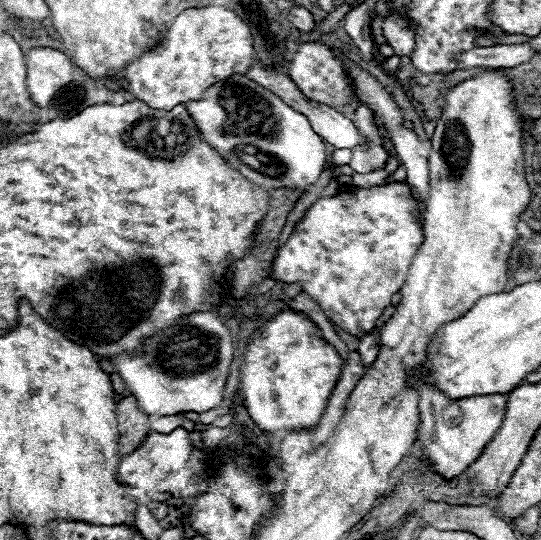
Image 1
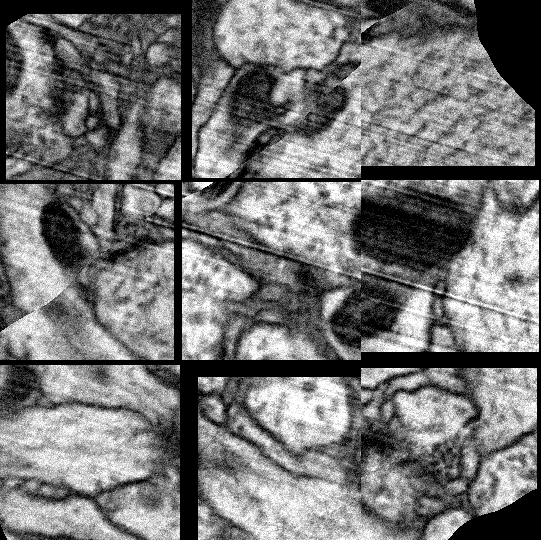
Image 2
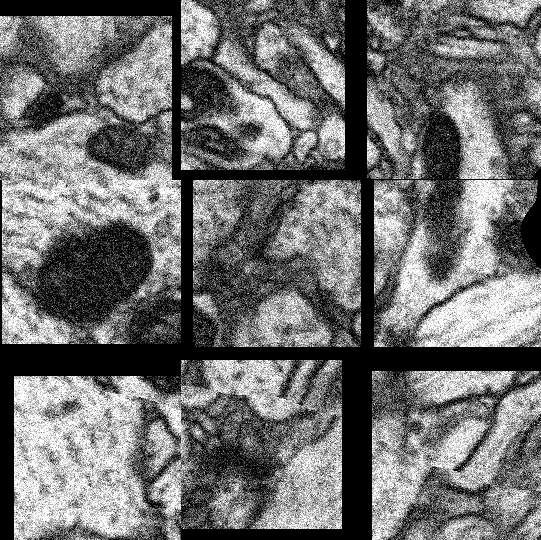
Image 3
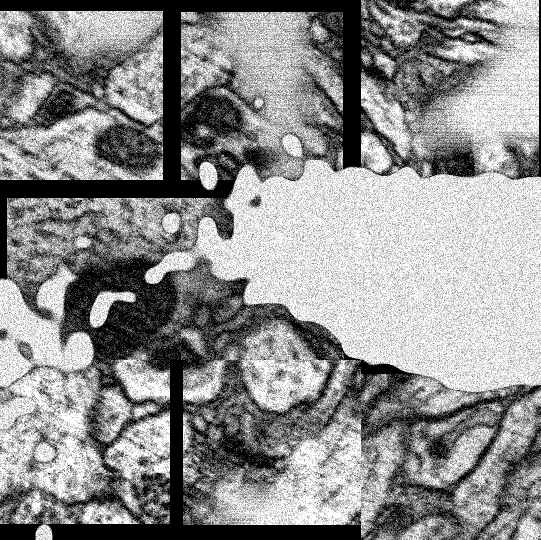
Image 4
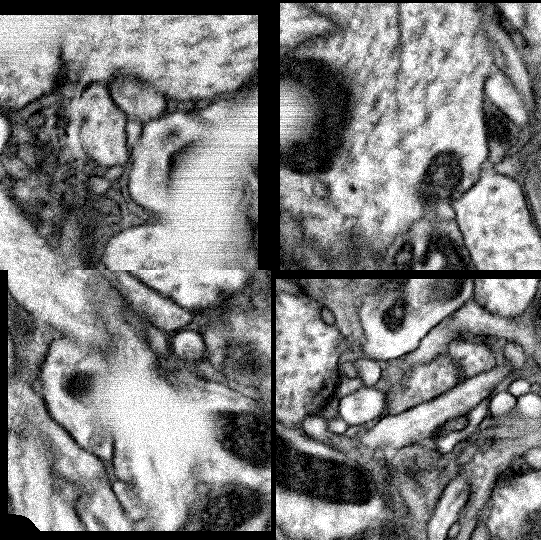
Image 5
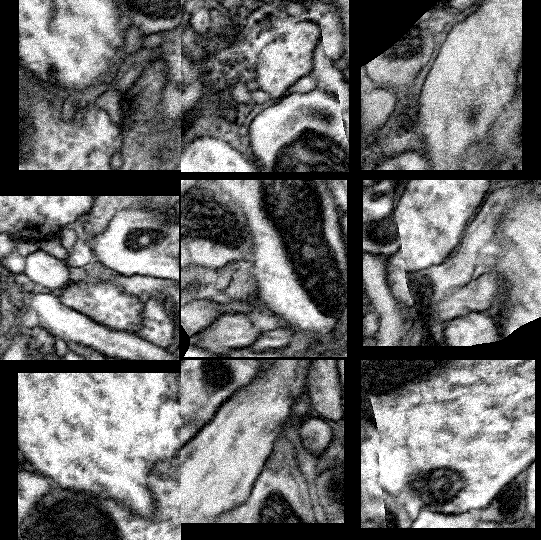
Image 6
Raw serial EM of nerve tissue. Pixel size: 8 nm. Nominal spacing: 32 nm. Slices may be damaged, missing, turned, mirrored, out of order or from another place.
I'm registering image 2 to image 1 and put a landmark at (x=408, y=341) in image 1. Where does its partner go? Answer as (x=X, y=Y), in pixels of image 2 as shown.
(x=159, y=409)

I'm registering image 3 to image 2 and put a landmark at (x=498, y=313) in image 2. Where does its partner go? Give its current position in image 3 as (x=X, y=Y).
(x=96, y=433)

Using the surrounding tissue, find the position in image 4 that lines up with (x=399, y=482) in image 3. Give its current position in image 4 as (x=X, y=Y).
(x=369, y=481)

